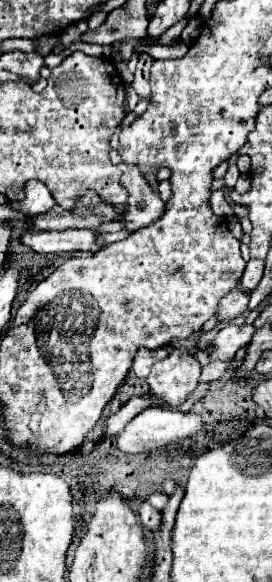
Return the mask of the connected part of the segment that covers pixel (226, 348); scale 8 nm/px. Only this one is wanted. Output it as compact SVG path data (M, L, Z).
M226 325L218 331L212 351L210 351L210 361L228 361L236 355L238 349L246 347L254 335L252 325Z

